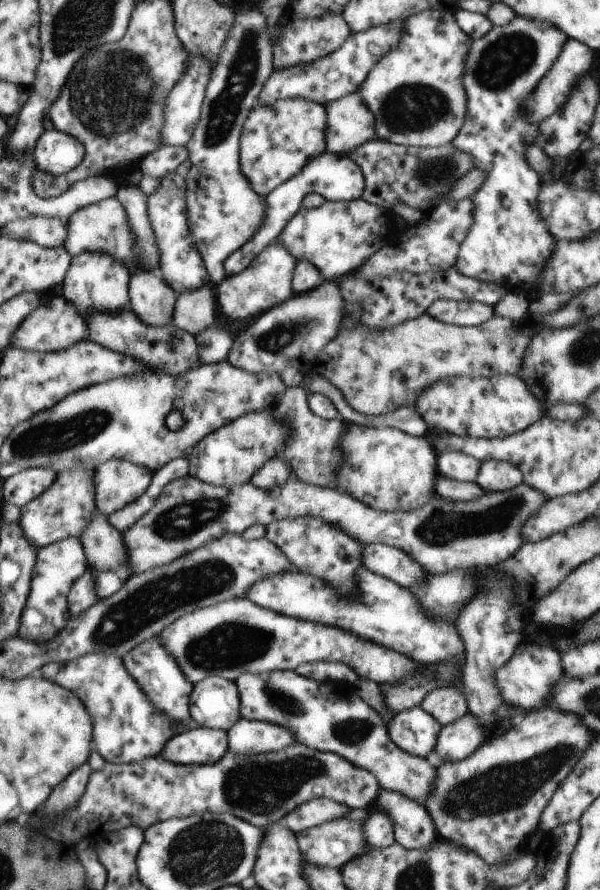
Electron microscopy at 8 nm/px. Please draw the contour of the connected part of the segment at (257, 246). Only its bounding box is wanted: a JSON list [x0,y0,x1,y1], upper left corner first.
[223,151,364,276]

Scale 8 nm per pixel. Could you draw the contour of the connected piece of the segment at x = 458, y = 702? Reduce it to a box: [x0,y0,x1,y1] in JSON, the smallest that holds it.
[420,687,468,726]

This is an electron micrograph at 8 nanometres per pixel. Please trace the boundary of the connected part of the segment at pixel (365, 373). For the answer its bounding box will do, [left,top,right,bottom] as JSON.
[314,313,540,416]

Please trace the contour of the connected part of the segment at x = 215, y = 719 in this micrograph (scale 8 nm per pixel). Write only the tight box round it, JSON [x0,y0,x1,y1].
[189,675,241,732]

